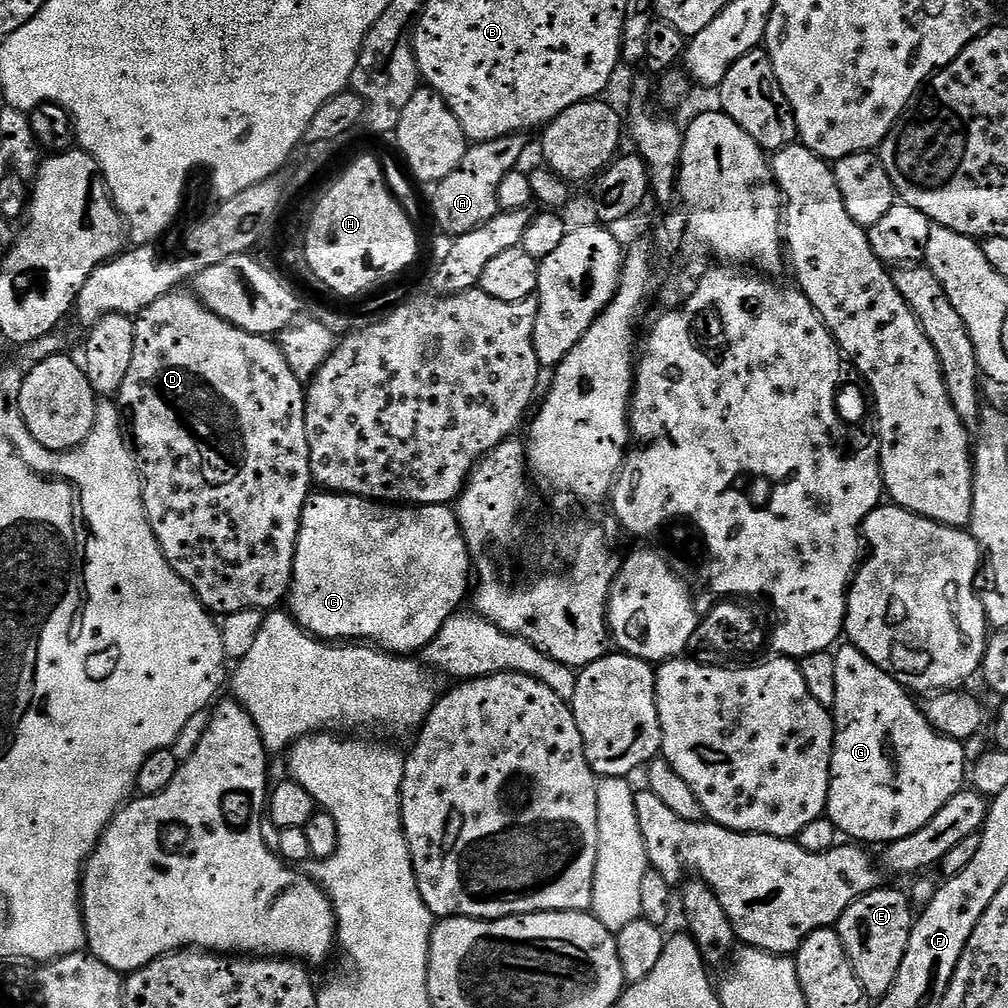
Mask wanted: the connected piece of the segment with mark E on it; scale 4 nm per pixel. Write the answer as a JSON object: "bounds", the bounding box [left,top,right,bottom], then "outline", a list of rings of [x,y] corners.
{"bounds":[838,886,914,1002],"outline":[[[884,886],[877,887],[875,892],[867,892],[840,915],[838,931],[846,946],[846,954],[854,966],[854,974],[862,990],[873,1001],[879,1002],[890,986],[894,986],[913,923],[914,908],[909,897]]]}

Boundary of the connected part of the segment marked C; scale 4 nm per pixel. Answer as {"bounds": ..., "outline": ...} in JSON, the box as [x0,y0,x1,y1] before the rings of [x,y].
{"bounds":[290,490,474,656],"outline":[[[320,490],[309,495],[302,510],[292,563],[290,612],[318,640],[367,642],[397,656],[420,654],[448,619],[461,611],[460,603],[470,592],[468,579],[474,576],[471,559],[456,513],[447,504],[393,506]]]}

